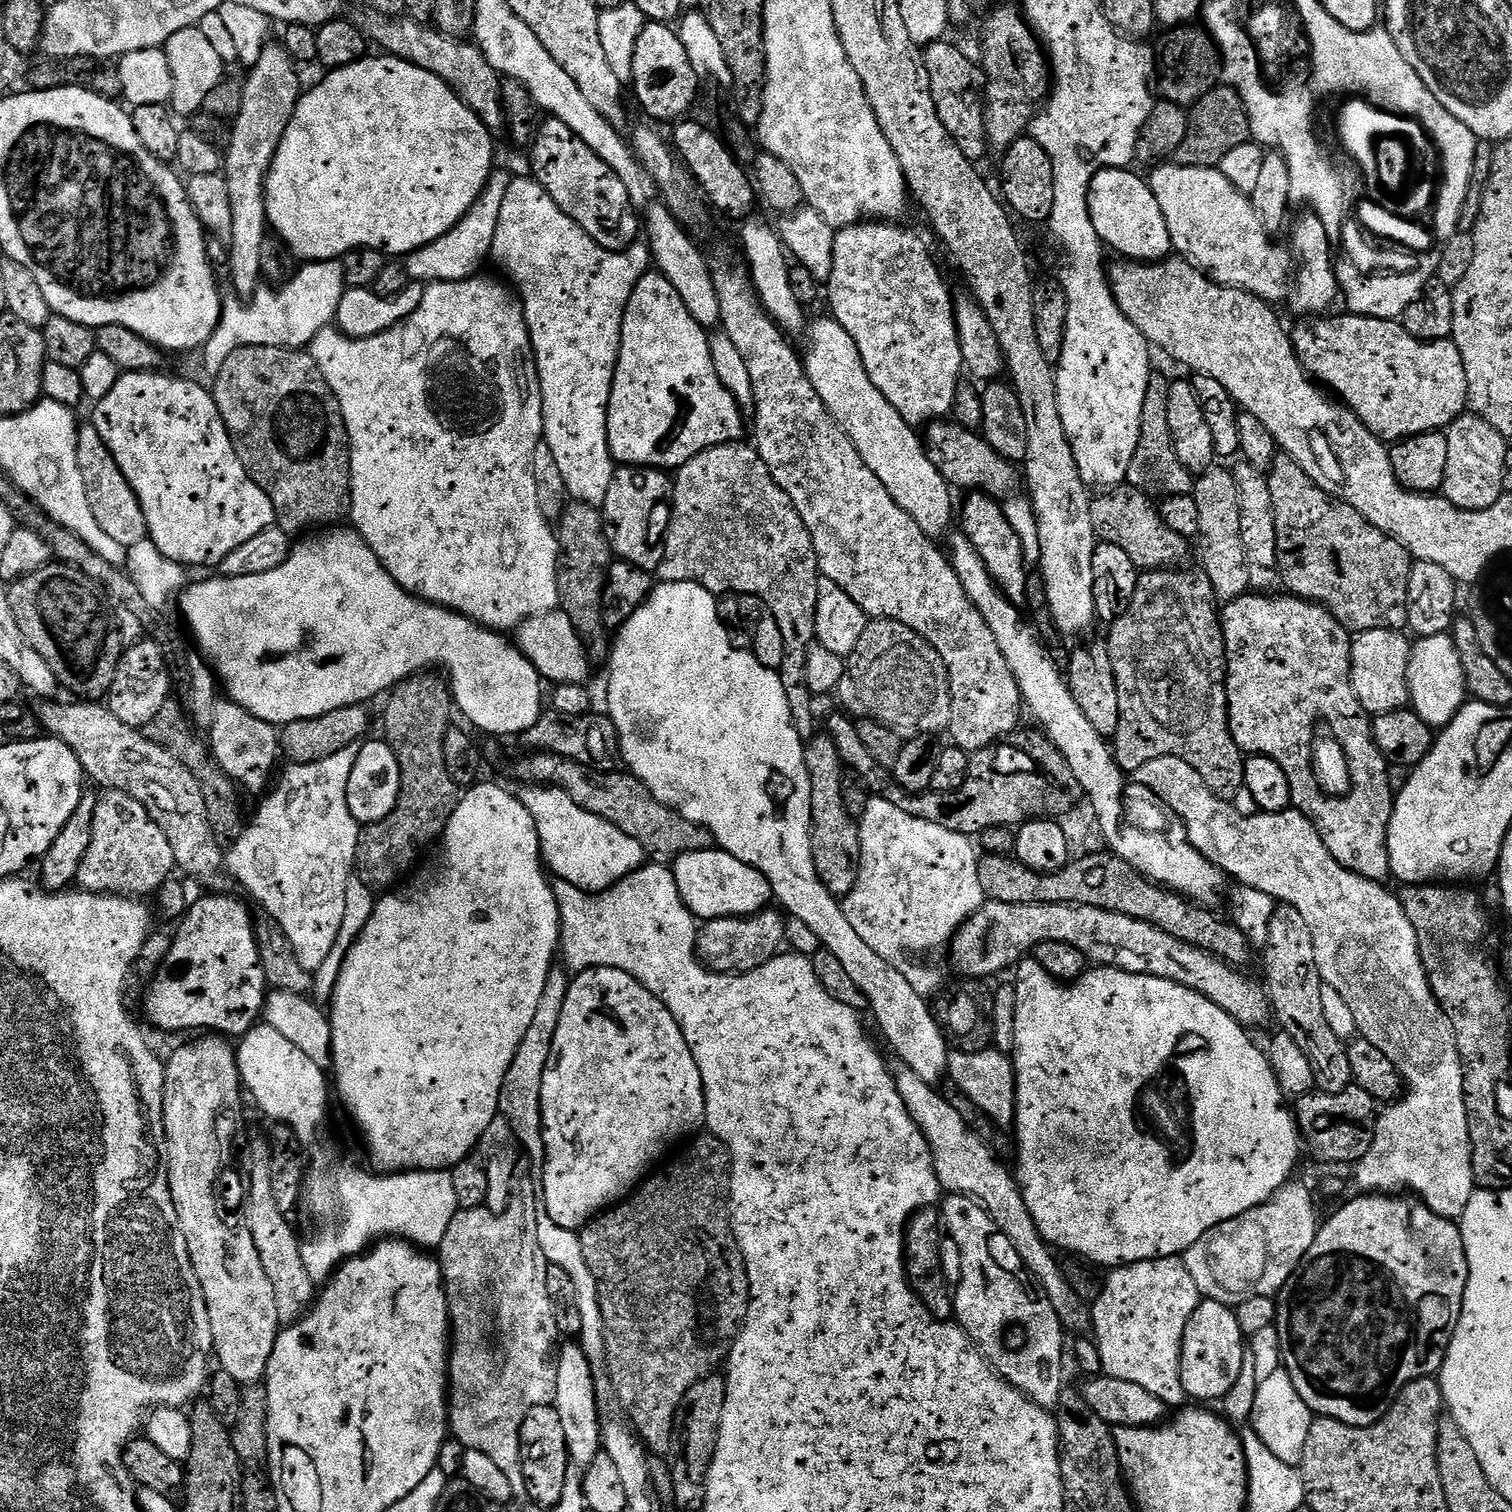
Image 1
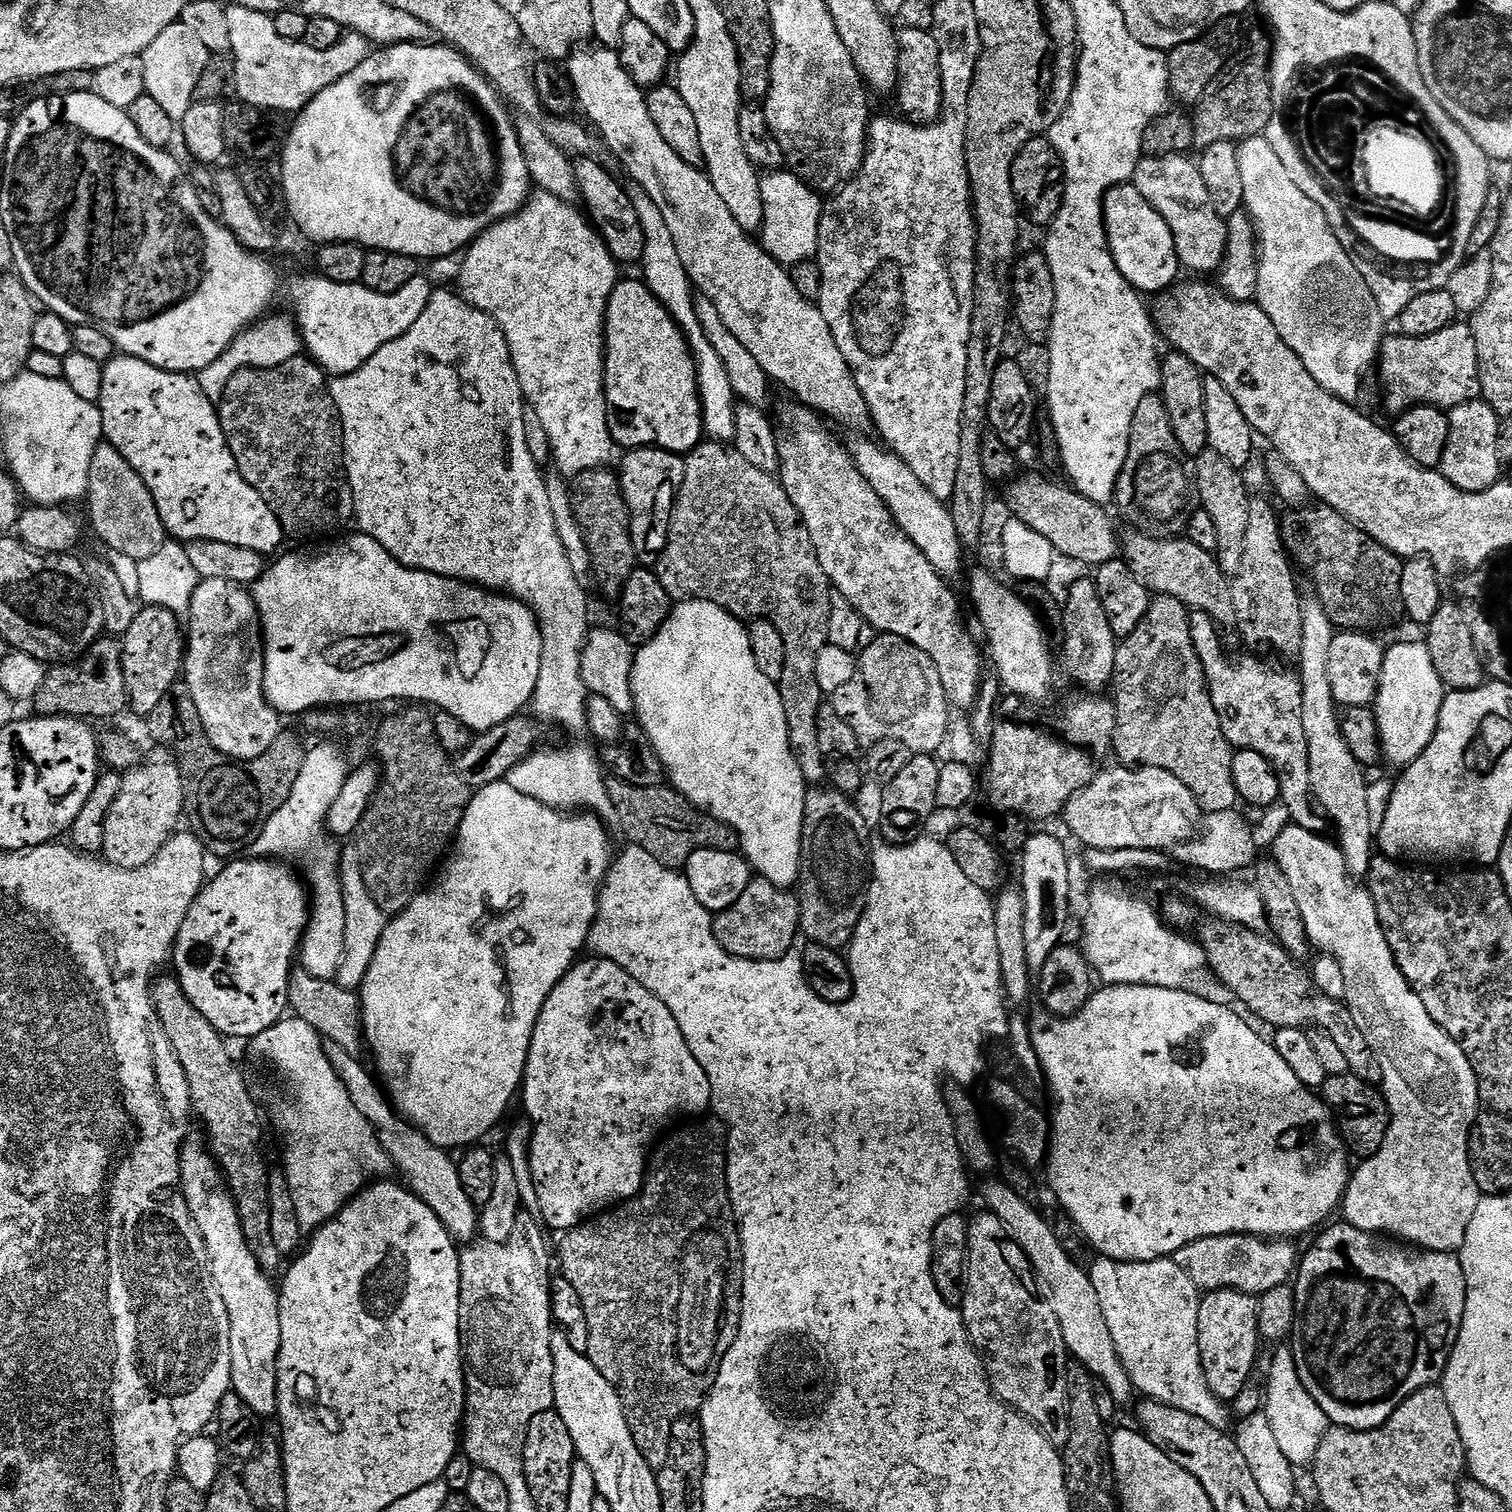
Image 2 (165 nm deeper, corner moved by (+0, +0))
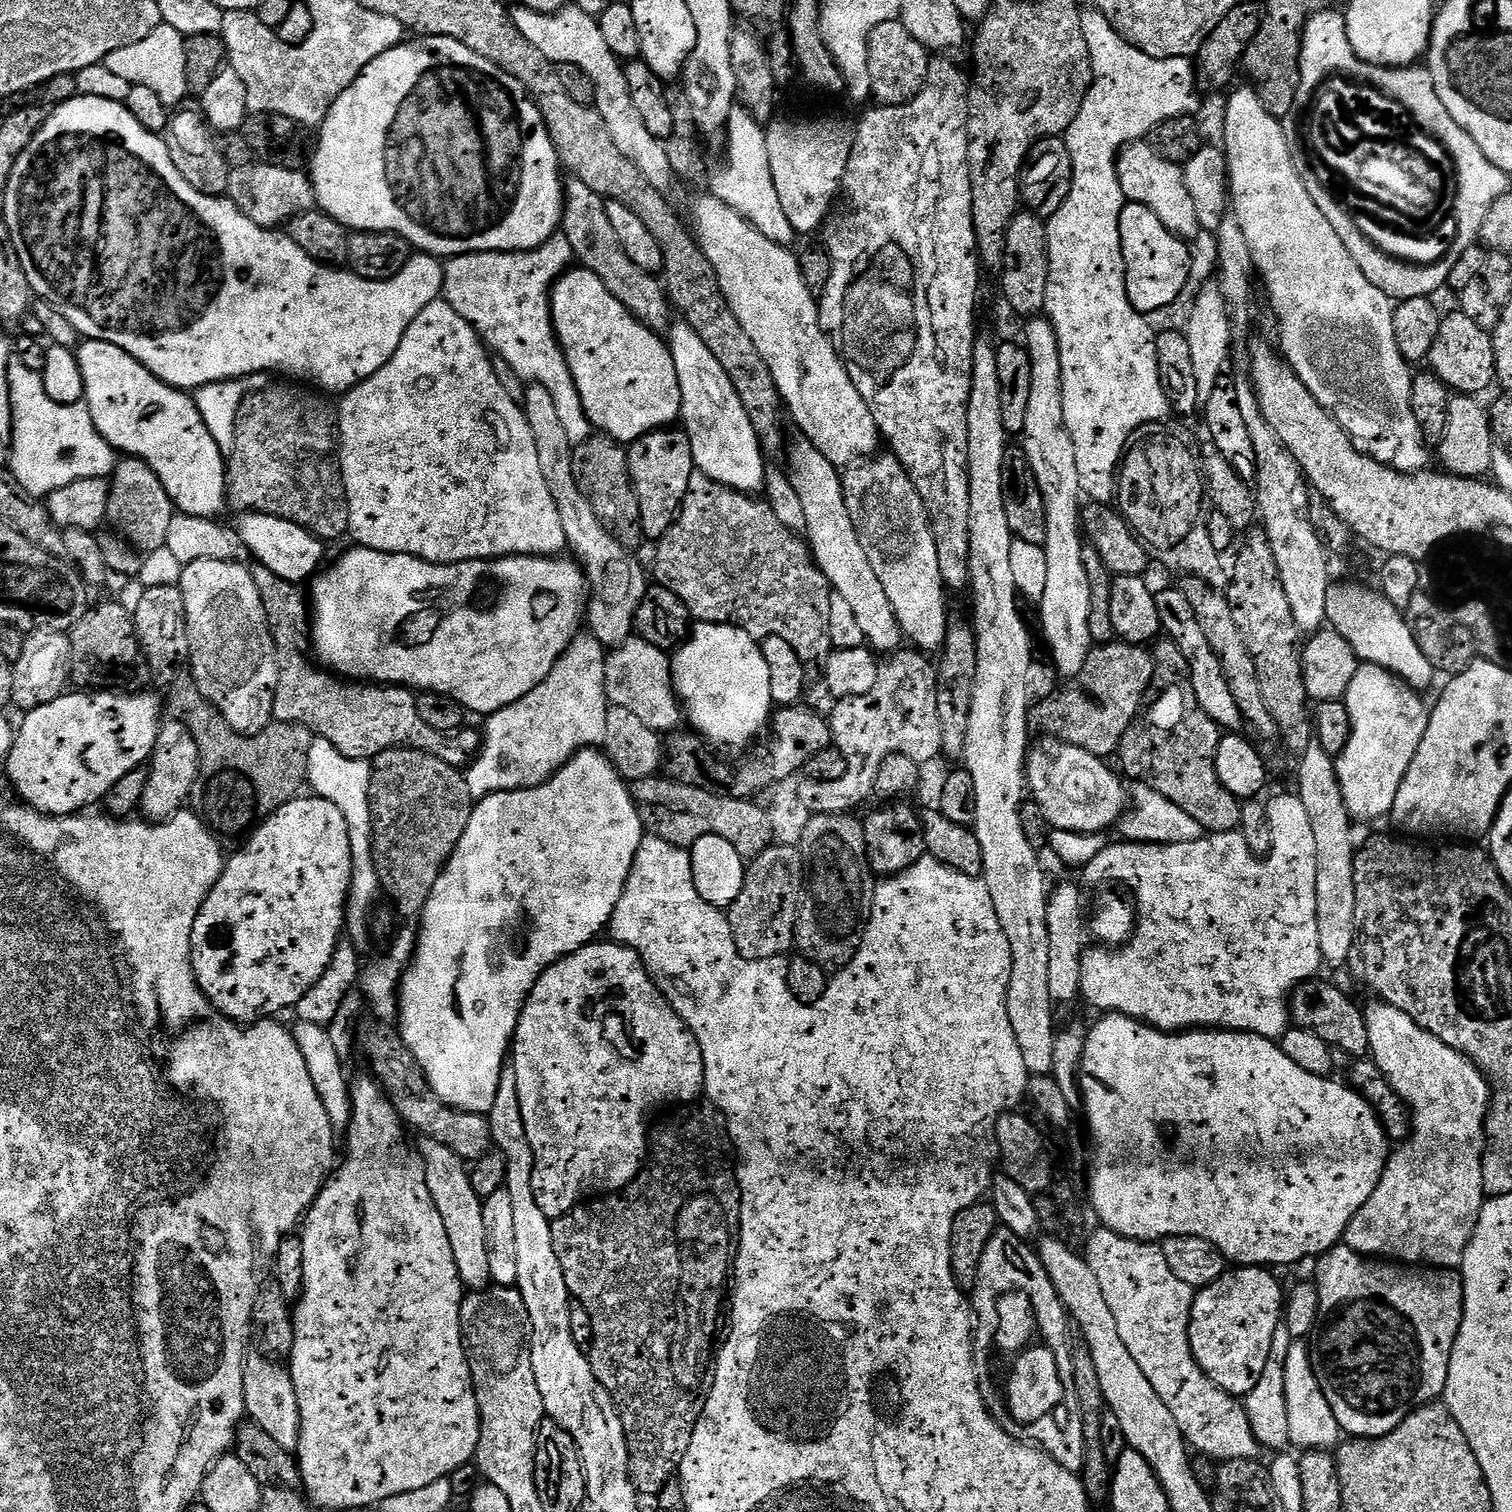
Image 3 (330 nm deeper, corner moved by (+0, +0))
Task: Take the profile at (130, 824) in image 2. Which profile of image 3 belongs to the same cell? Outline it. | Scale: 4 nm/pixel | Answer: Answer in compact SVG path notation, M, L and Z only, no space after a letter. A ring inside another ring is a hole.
M168 718L161 723L160 733L156 739L156 745L147 765L148 781L146 790L142 794L142 802L139 806L141 813L145 812L147 819L159 822L181 811L184 804L189 803L194 789L198 783L200 774L200 755L198 746L190 734L190 730L182 722Z

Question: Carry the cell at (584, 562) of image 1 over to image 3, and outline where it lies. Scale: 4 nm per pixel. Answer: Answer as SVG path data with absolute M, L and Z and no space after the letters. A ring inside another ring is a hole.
M593 434L573 447L572 465L578 490L582 490L586 502L590 502L590 510L598 514L598 522L602 522L606 531L625 546L633 546L642 540L640 507L628 469L627 447L609 436Z

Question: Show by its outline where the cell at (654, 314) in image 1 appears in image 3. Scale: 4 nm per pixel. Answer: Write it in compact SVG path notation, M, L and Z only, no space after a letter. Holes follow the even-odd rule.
M583 266L569 267L568 271L552 285L550 315L552 318L552 331L556 333L556 341L560 343L560 348L564 351L568 369L574 378L574 386L578 390L578 398L582 398L582 410L597 433L609 436L612 440L619 440L621 444L627 446L633 440L645 436L647 432L654 432L657 428L675 425L680 420L680 387L678 386L678 376L674 370L674 358L671 352L668 351L667 343L661 337L659 340L656 337L659 335L653 329L641 324L635 316L630 315L626 310L626 306L622 306L622 302L618 302L618 298L614 298L610 294L610 290L606 290L606 286L602 282L602 278L598 278L598 274L594 274Z

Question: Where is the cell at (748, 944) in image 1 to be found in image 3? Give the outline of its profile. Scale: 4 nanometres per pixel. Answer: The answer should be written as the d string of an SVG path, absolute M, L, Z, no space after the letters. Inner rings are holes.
M773 843L744 869L742 894L726 909L734 946L744 959L772 959L791 953L796 938L796 918L802 907L806 873L799 847Z

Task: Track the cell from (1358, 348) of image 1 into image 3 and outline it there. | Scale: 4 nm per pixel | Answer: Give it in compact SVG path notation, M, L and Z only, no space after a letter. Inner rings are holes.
M1459 310L1445 315L1440 321L1440 333L1432 347L1430 368L1441 382L1456 394L1481 394L1496 380L1496 363L1492 333L1480 328ZM1432 364L1432 365L1431 365Z

